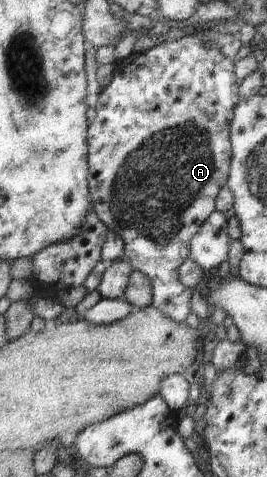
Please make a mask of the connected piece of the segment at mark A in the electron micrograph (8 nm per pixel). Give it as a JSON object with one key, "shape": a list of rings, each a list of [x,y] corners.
{"shape":[[[198,31],[196,33],[190,34],[189,36],[185,36],[174,42],[162,42],[159,45],[154,46],[150,50],[144,53],[131,53],[128,57],[122,59],[115,63],[115,69],[113,72],[113,79],[110,84],[104,87],[99,94],[98,102],[95,106],[96,118],[94,122],[90,126],[90,131],[88,134],[89,138],[89,190],[92,196],[93,208],[95,212],[98,214],[98,217],[109,227],[109,231],[113,231],[115,234],[118,234],[122,241],[125,243],[125,260],[133,267],[133,271],[142,272],[150,281],[151,288],[153,293],[153,306],[157,307],[164,315],[169,316],[170,319],[174,320],[178,324],[186,323],[186,318],[192,314],[192,306],[190,306],[190,302],[192,302],[192,295],[194,294],[194,290],[186,287],[182,284],[179,274],[179,270],[185,264],[186,260],[189,258],[189,247],[190,242],[193,241],[196,234],[202,229],[202,226],[210,219],[210,216],[217,211],[216,209],[216,200],[220,195],[220,190],[223,187],[227,187],[229,182],[229,175],[231,172],[231,159],[233,158],[233,146],[231,143],[231,123],[233,122],[234,110],[237,109],[237,105],[241,100],[240,96],[240,80],[238,80],[235,74],[235,60],[227,58],[222,50],[219,48],[217,43],[208,43],[202,36],[202,31]]]}

